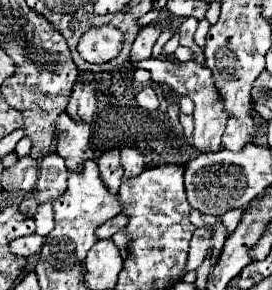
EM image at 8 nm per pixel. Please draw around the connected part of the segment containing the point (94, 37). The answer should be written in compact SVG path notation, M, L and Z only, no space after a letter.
M98 26L82 34L78 52L90 64L104 64L120 54L122 44L124 34L116 26Z

